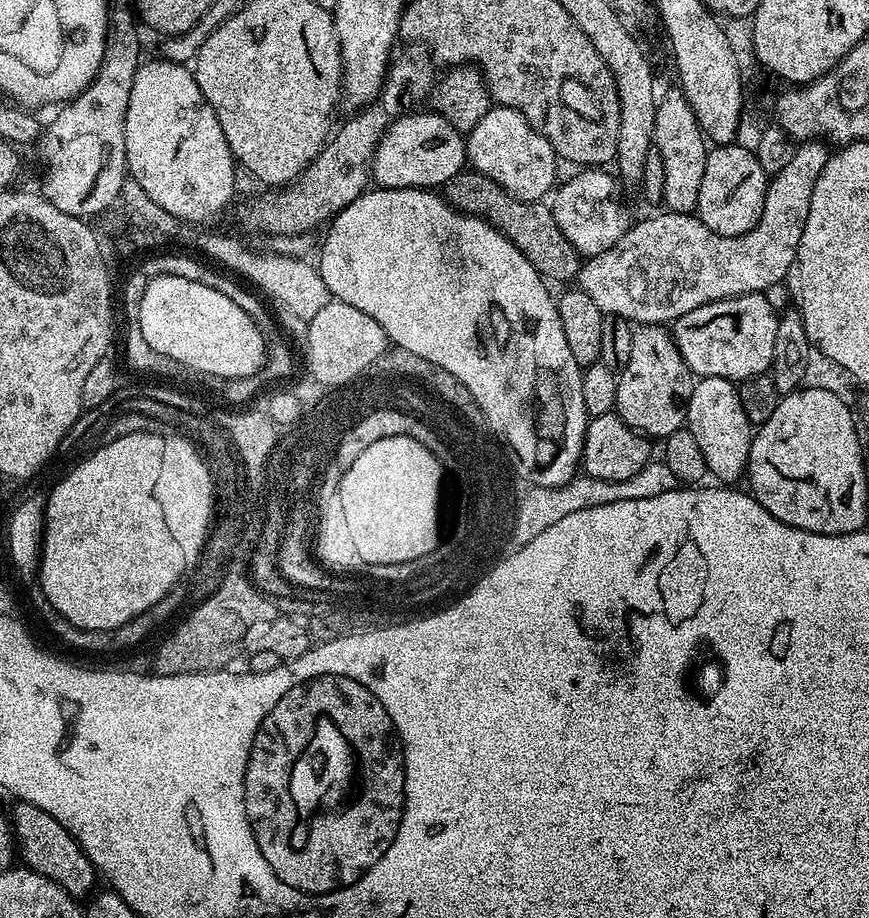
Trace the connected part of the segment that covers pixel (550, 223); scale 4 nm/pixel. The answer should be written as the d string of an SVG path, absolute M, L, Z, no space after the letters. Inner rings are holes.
M465 170L450 183L443 185L442 195L459 212L487 220L502 235L510 238L510 242L514 242L514 246L526 254L526 258L539 270L545 281L572 282L580 273L582 257L574 250L574 246L570 246L570 242L566 242L566 234L558 230L558 222L554 222L554 214L547 203L514 198L506 189L498 186L498 182L475 170Z

